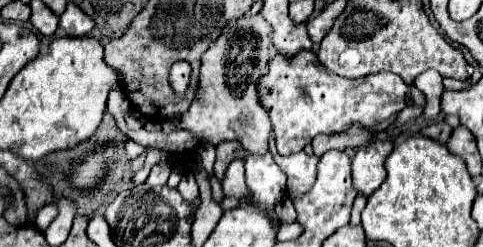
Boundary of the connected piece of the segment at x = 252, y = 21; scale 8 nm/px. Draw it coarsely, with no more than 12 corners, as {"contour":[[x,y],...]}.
{"contour":[[242,16],[208,48],[200,100],[170,118],[198,140],[270,146],[256,100],[272,26]]}

